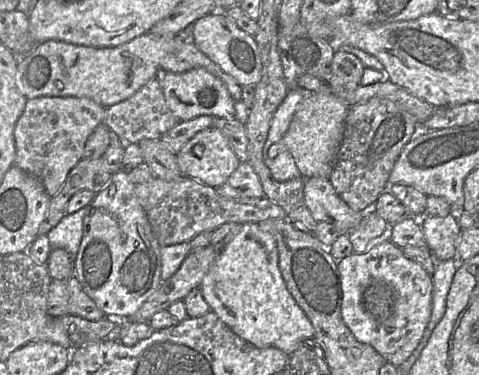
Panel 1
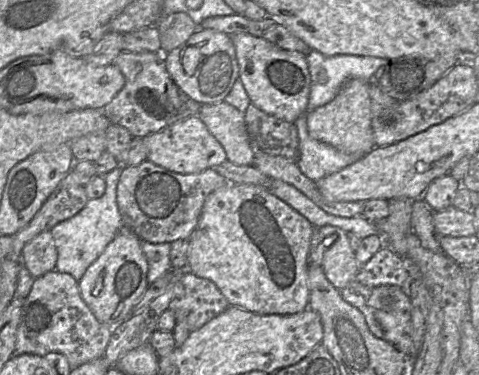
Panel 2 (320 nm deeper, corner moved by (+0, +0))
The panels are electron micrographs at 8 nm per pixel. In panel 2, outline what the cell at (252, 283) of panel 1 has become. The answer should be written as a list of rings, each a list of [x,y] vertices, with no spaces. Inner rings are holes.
[[[226,183],[205,199],[195,229],[188,241],[187,270],[212,281],[229,306],[261,315],[292,315],[309,308],[307,268],[314,226],[266,187]]]

